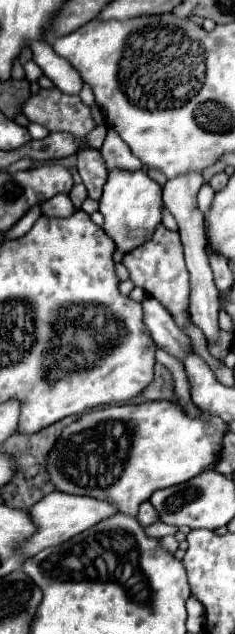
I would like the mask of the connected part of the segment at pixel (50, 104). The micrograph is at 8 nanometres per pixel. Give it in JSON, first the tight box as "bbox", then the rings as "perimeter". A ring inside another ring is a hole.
{"bbox":[23,89,95,139],"perimeter":[[[41,89],[25,103],[23,115],[49,131],[67,131],[79,135],[79,139],[95,127],[91,109],[79,95],[65,95],[59,89]]]}

